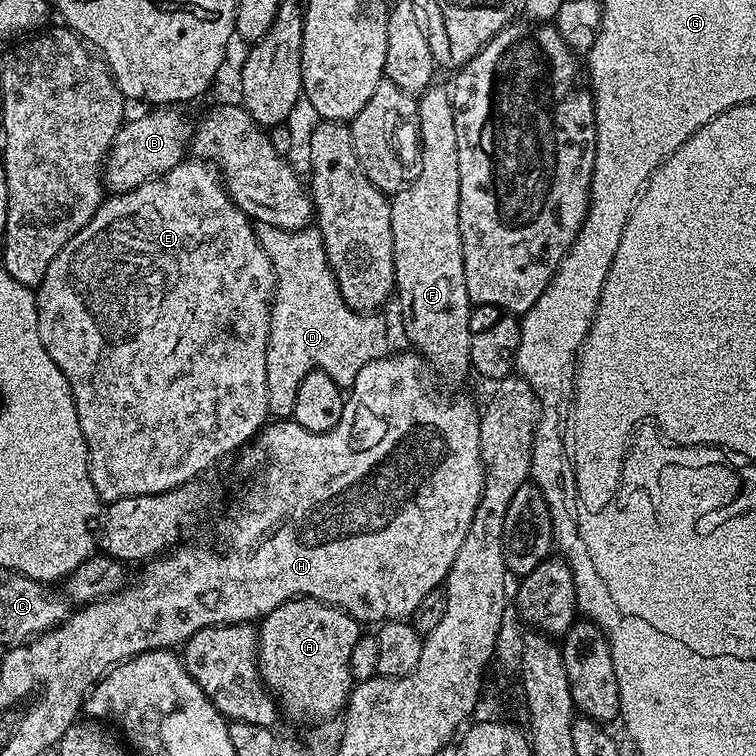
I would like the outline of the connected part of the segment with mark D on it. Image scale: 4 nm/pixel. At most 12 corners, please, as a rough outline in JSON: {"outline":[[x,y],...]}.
{"outline":[[256,224],[276,275],[268,410],[319,370],[351,386],[387,322],[342,298],[315,227]]}

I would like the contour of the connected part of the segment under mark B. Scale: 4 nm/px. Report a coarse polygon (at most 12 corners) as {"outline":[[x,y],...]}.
{"outline":[[174,106],[125,121],[102,169],[109,193],[185,159],[194,128]]}

